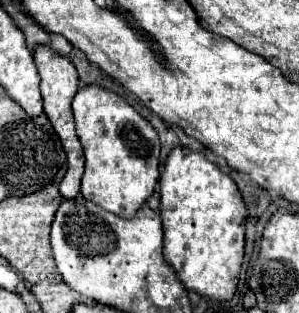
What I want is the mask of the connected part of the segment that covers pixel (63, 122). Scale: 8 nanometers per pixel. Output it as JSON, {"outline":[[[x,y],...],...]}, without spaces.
{"outline":[[[39,45],[35,49],[35,65],[39,69],[39,75],[41,75],[41,95],[43,95],[43,103],[45,103],[45,115],[49,117],[49,121],[53,123],[53,129],[57,131],[59,139],[61,139],[61,145],[67,153],[67,173],[59,185],[59,191],[65,199],[73,199],[79,195],[79,183],[81,183],[81,177],[83,177],[83,149],[81,149],[81,143],[77,139],[77,133],[75,133],[75,121],[73,121],[73,113],[71,113],[71,101],[77,93],[77,71],[75,71],[75,65],[59,55],[57,51],[53,51],[49,45]]]}

